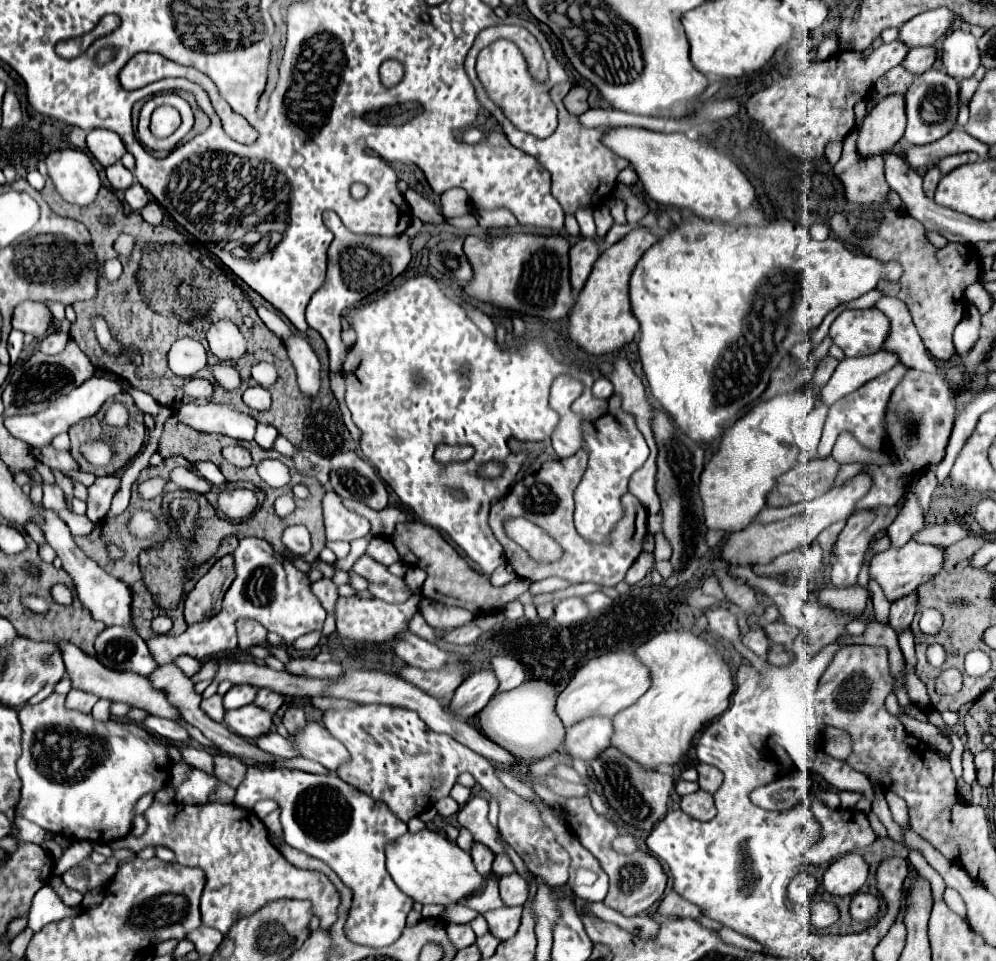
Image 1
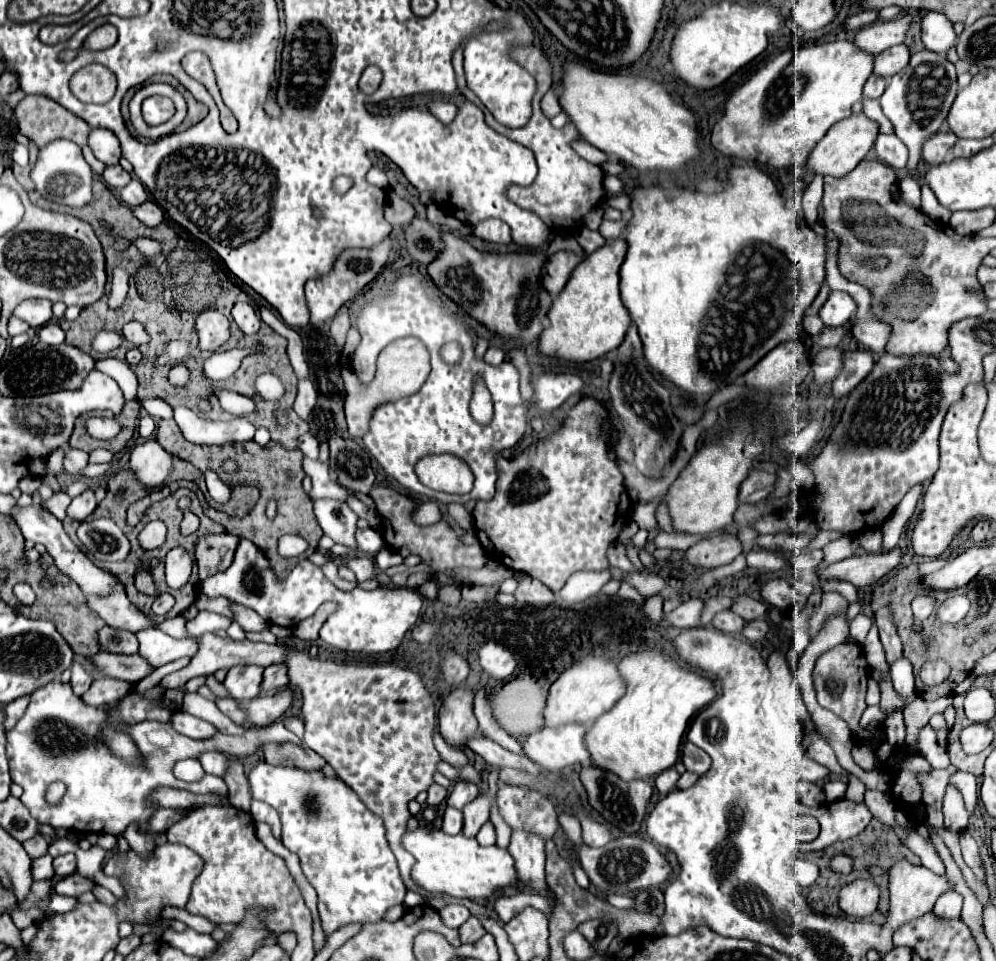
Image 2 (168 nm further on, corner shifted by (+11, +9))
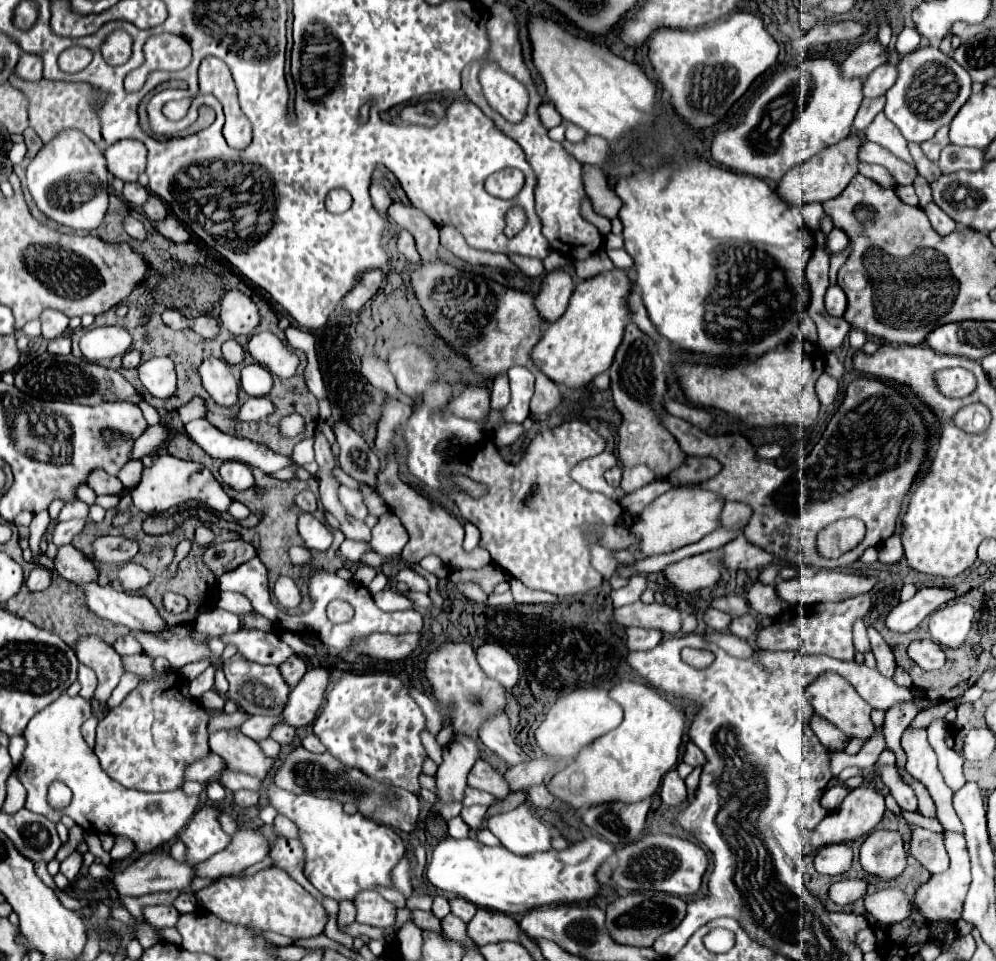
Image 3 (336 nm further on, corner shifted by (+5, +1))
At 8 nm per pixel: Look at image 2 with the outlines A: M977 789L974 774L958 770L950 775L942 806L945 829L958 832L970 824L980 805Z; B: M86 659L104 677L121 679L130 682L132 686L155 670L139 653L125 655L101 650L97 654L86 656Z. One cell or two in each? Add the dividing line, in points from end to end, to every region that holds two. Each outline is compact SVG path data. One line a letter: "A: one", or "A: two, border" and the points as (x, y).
A: two, border (948, 785), (950, 784), (960, 794), (964, 810), (971, 819)
B: one

